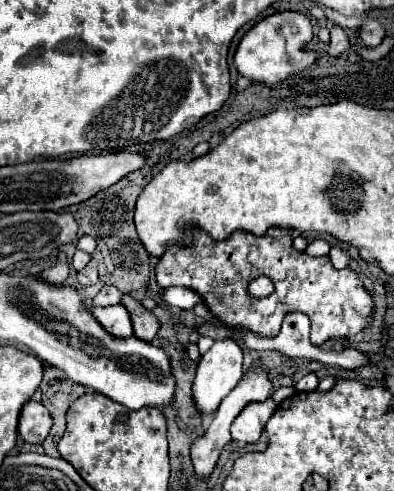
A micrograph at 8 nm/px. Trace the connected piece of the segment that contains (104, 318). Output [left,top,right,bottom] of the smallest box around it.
[90,305,132,337]

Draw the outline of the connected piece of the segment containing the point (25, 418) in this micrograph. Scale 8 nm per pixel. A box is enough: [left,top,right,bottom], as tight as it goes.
[18,401,52,443]

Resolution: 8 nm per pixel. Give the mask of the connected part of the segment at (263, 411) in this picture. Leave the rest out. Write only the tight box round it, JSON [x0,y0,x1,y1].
[230,397,276,443]

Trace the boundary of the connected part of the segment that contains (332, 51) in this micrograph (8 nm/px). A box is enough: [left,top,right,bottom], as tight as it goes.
[328,25,350,55]

